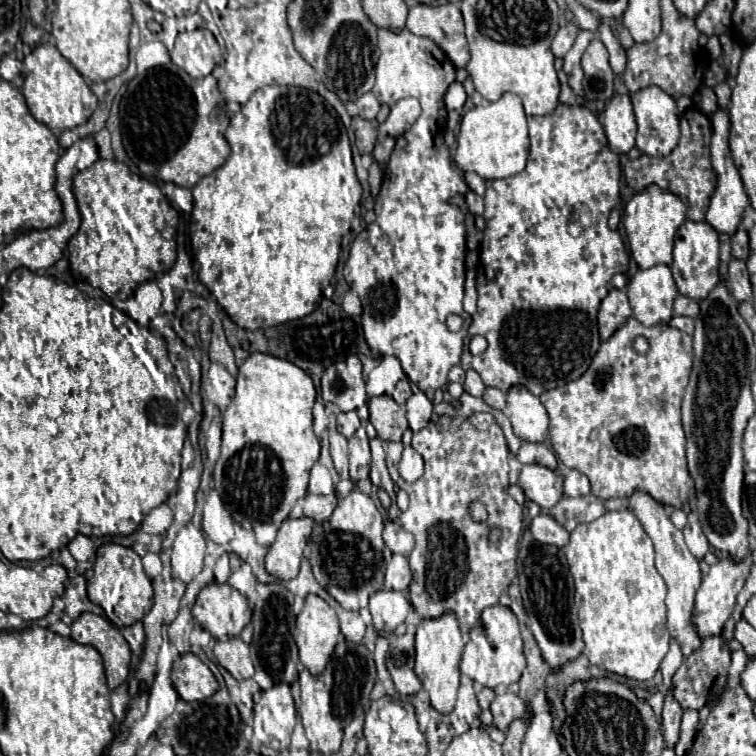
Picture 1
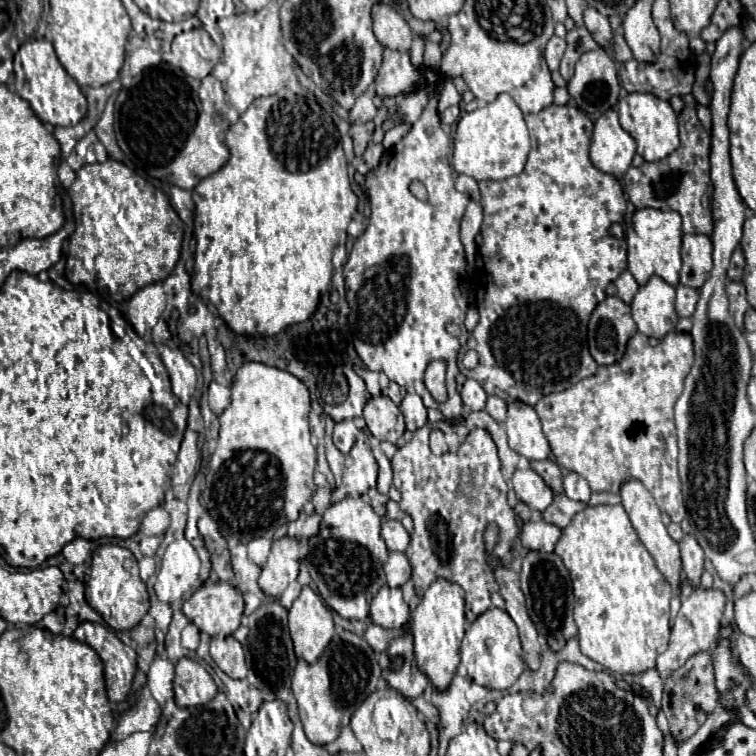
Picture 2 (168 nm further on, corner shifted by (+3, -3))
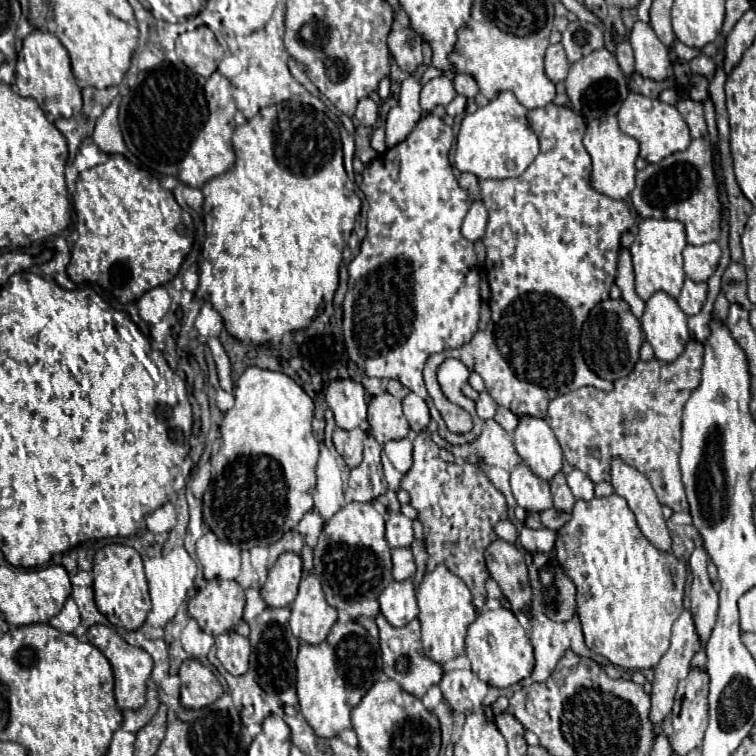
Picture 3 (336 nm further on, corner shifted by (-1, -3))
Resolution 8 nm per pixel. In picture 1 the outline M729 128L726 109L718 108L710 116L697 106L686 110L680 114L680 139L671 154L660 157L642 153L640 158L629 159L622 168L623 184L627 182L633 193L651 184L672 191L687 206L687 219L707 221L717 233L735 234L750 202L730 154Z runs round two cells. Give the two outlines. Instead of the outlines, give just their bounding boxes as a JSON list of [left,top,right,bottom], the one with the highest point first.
[[622,106,717,221],[706,108,750,235]]

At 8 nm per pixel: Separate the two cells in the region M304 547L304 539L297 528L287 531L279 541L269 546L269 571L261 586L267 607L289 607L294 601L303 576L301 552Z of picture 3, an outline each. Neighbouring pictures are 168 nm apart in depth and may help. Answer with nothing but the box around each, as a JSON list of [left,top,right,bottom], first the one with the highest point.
[[268,528,304,568],[261,551,303,607]]

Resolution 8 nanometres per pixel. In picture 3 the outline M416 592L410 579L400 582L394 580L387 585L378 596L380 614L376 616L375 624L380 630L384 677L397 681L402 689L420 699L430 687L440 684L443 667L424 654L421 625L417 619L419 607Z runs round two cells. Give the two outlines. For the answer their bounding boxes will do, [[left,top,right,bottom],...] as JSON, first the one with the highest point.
[[380,579,419,628],[376,612,442,699]]

